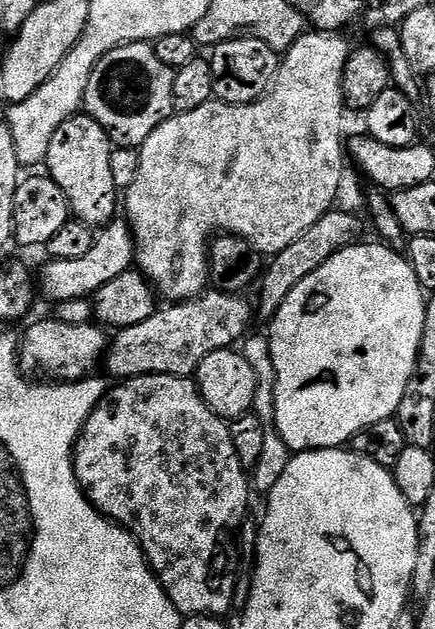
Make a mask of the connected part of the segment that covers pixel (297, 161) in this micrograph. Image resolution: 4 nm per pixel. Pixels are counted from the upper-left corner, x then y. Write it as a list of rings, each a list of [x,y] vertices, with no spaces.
[[[307,31],[281,57],[278,76],[270,86],[270,91],[251,104],[226,104],[222,100],[210,100],[204,106],[196,106],[196,110],[188,110],[169,116],[164,123],[156,126],[152,134],[143,142],[139,151],[140,170],[136,170],[136,182],[125,189],[124,216],[134,233],[137,267],[146,275],[146,279],[167,301],[181,302],[195,300],[207,291],[210,279],[210,245],[212,238],[219,234],[238,236],[249,242],[253,248],[267,257],[273,258],[284,246],[292,246],[308,226],[316,226],[325,212],[335,207],[334,199],[342,188],[342,156],[344,160],[344,136],[342,140],[342,79],[344,66],[352,51],[352,44],[345,40],[342,32]]]

